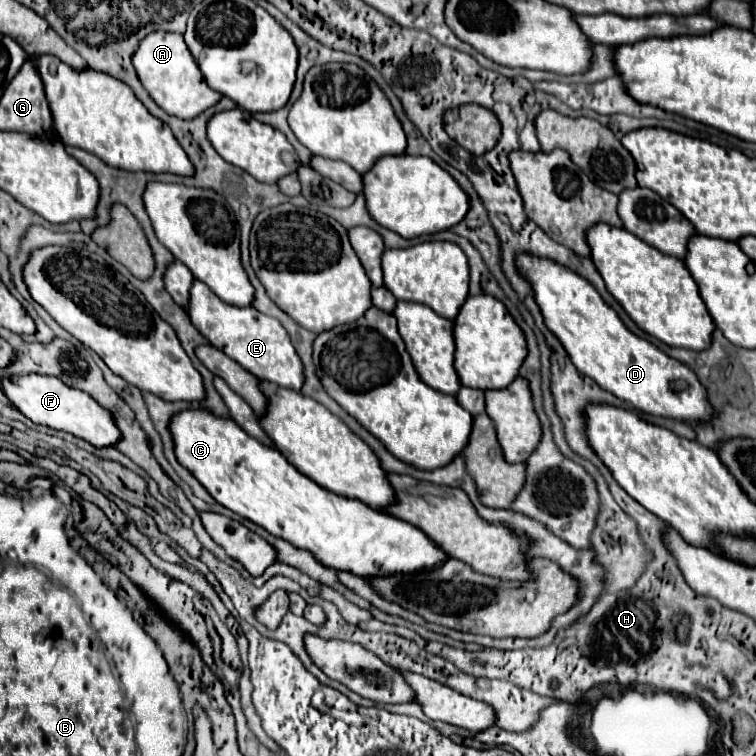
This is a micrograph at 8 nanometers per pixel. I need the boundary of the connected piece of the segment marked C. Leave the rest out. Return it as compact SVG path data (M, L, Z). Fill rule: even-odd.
M187 409L171 417L169 431L173 435L177 461L193 473L193 477L209 491L209 495L229 511L261 525L271 535L277 535L299 549L311 551L325 567L343 569L353 575L387 575L387 573L413 573L417 569L429 569L445 561L445 553L417 527L395 519L369 505L335 495L319 487L309 477L301 475L275 447L269 447L249 437L233 419L217 417L207 409Z

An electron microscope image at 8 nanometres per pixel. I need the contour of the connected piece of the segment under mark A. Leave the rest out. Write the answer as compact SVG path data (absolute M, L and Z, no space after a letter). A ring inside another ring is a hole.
M167 31L149 33L133 53L133 67L143 87L149 89L151 99L173 117L193 119L197 113L213 107L221 99L221 95L205 83L183 37L177 33Z

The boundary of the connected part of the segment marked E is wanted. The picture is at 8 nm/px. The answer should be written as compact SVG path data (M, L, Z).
M193 281L189 291L187 315L197 331L217 349L221 349L227 357L237 361L243 369L253 373L259 379L277 383L287 389L299 391L303 385L303 365L289 341L289 335L281 327L281 323L273 317L259 313L253 307L235 307L223 303L207 285L201 281Z

